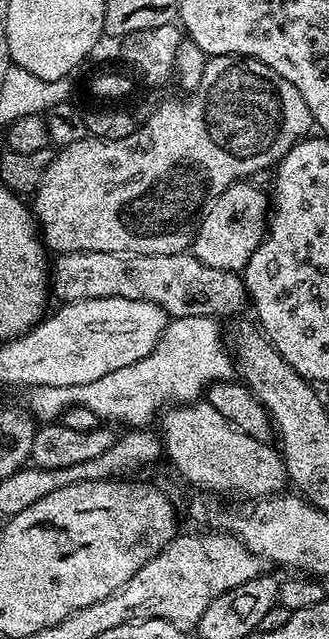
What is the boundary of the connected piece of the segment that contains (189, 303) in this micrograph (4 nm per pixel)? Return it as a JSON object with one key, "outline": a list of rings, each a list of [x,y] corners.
{"outline":[[[73,252],[60,254],[49,270],[49,286],[60,303],[93,300],[95,297],[124,297],[128,300],[149,301],[159,305],[171,318],[189,316],[220,316],[235,314],[248,305],[247,286],[236,271],[209,268],[190,252],[181,254],[126,254],[125,252]]]}

